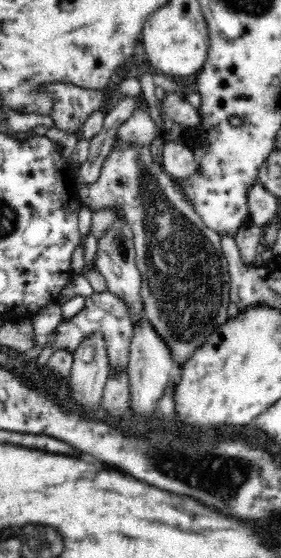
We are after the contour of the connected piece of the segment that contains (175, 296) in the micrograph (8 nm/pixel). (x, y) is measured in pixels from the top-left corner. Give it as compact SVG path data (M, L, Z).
M118 134L115 135L115 141L111 143L111 151L107 153L101 167L100 176L98 180L93 183L91 186L79 185L77 189L79 190L80 200L84 205L90 207L93 212L97 209L103 209L107 207L114 211L120 210L123 214L125 221L131 226L134 235L135 250L137 251L137 268L141 272L142 278L142 287L140 290L141 300L143 300L143 310L144 317L151 322L151 326L159 333L161 337L167 342L167 345L171 348L174 358L178 366L182 366L185 361L191 357L191 354L199 347L203 345L205 337L211 335L213 331L216 331L223 323L230 317L228 314L228 307L230 301L230 274L228 271L228 264L223 256L223 250L221 242L219 241L219 234L212 229L209 229L204 221L201 219L201 216L194 210L194 207L189 202L187 197L183 192L180 191L178 184L176 183L177 179L169 174L164 168L163 165L152 156L150 145L136 145L136 143L130 143L130 141L123 141L118 137Z

